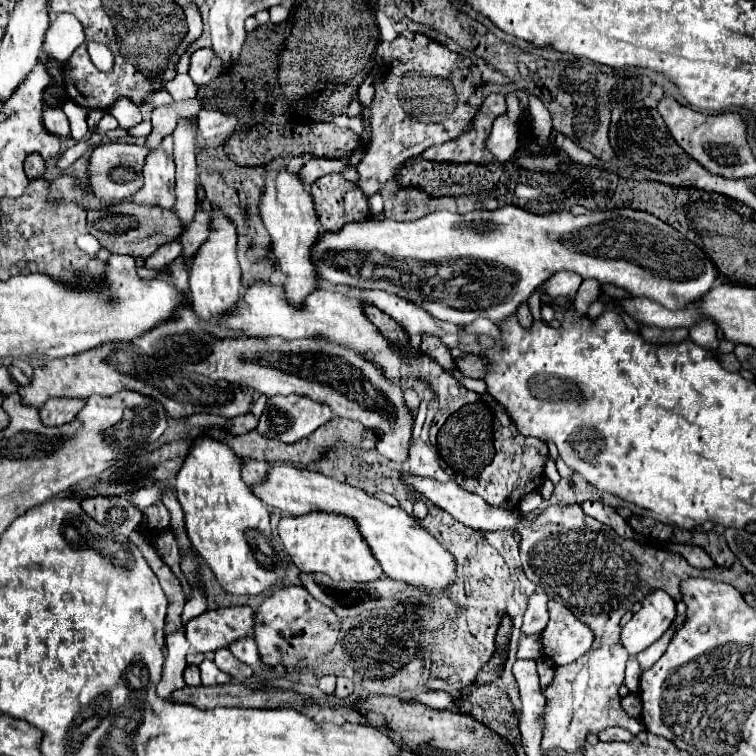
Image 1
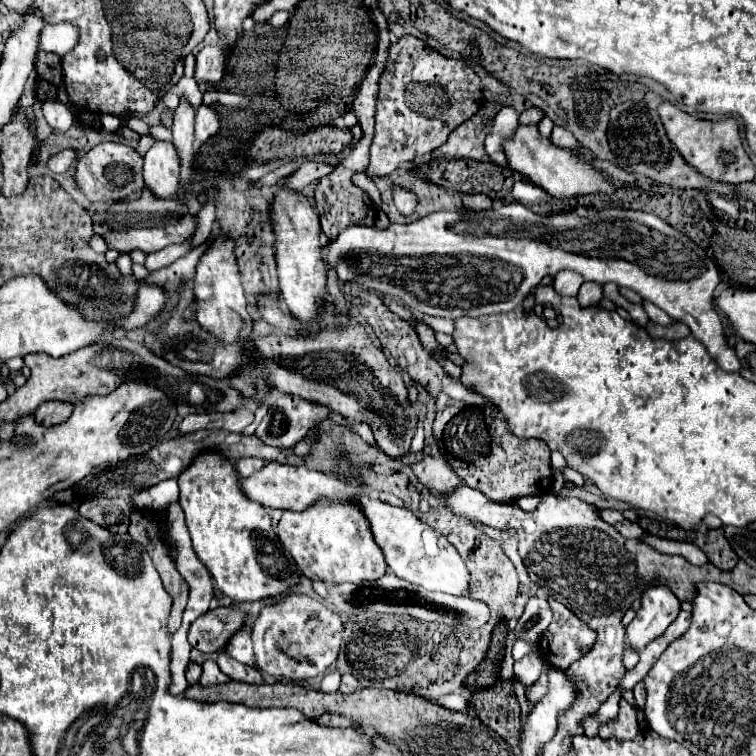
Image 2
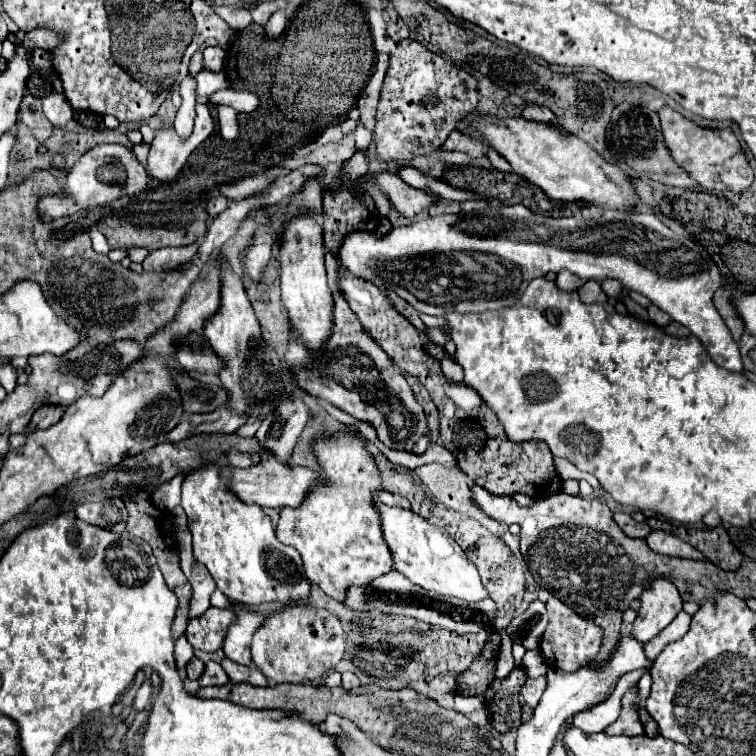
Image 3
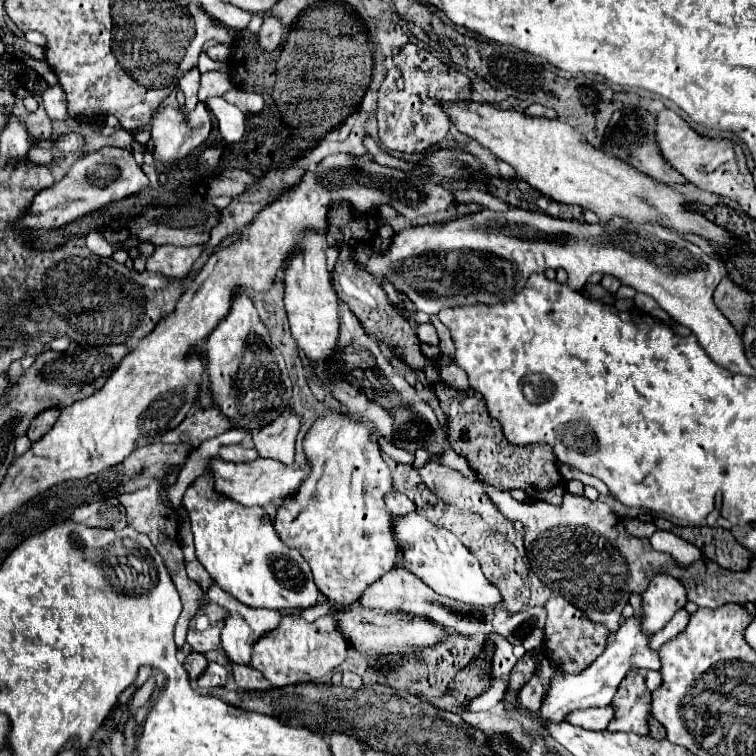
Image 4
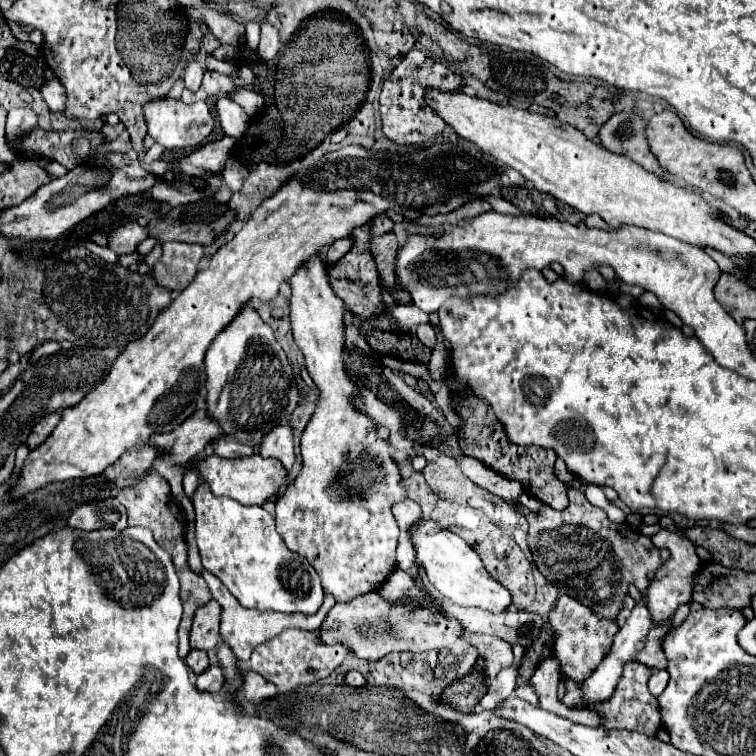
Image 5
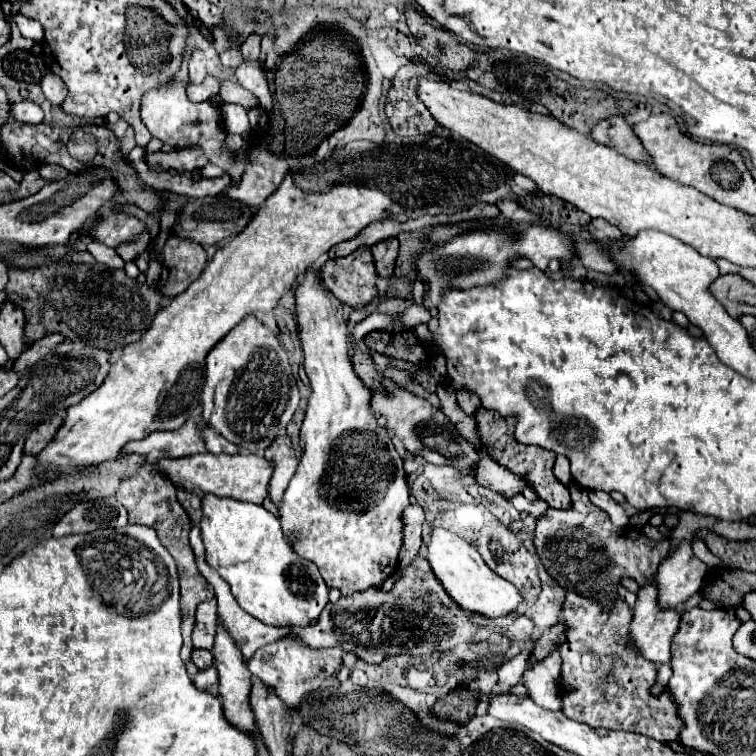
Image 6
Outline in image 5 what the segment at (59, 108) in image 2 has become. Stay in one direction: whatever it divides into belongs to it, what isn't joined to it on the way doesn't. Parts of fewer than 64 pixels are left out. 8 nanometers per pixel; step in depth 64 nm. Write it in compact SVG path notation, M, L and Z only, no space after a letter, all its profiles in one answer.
M56 78L46 82L40 92L42 92L50 112L56 112L56 114L64 112L64 108L66 108L66 92L64 92L64 86Z

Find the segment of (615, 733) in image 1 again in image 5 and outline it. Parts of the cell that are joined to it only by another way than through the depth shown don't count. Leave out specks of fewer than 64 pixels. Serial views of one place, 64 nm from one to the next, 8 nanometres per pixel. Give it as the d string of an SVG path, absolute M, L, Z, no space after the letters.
M628 664L624 668L624 676L620 678L620 690L612 694L612 700L606 700L604 704L592 704L588 708L598 710L604 716L604 728L626 728L626 730L638 730L642 734L654 736L660 724L660 714L656 712L656 698L648 690L648 678L652 674L652 668L644 668L644 664Z

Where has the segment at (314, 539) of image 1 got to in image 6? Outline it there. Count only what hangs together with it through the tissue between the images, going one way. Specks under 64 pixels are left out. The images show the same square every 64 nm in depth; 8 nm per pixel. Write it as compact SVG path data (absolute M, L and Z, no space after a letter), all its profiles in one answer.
M314 268L304 272L304 276L296 282L294 294L298 336L304 350L304 368L312 384L312 394L300 430L300 466L278 504L278 516L282 532L286 534L294 552L318 566L328 588L338 588L342 596L350 596L354 592L364 592L370 586L380 586L398 570L398 550L402 544L400 514L412 502L412 498L404 482L402 460L392 446L392 436L378 426L368 408L370 390L362 384L352 368L348 356L350 338L342 302L322 284L320 272Z

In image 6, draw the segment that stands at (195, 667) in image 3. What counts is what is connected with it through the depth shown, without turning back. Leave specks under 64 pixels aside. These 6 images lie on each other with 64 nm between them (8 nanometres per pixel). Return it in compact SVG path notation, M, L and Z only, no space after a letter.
M194 650L192 652L192 662L198 670L206 670L208 666L212 666L212 654L208 650Z

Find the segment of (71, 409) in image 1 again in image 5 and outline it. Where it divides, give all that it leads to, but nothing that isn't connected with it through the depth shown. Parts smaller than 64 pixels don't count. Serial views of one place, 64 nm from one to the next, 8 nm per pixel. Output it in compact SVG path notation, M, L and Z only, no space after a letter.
M52 412L52 414L48 414L48 416L44 416L34 428L32 428L32 432L28 434L28 448L32 450L32 448L36 448L40 442L44 442L48 436L50 436L50 432L56 428L56 424L60 422L60 414L58 412Z

